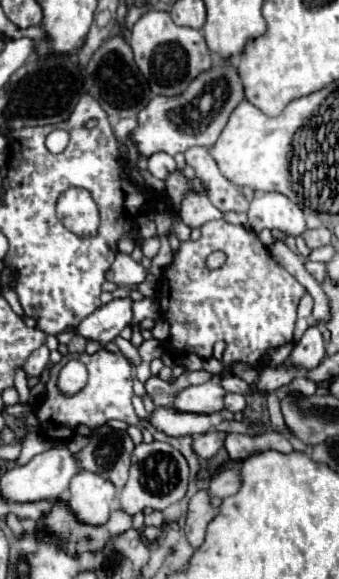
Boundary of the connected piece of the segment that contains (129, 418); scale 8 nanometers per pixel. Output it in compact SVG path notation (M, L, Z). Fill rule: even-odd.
M102 347L94 355L86 355L86 353L66 355L66 357L62 357L60 363L54 365L54 369L50 373L50 379L52 381L46 383L48 393L42 401L42 405L36 409L36 417L40 419L40 425L42 425L44 435L48 439L52 439L52 441L70 439L78 425L88 425L90 429L94 429L94 427L104 425L106 421L112 421L112 419L126 421L128 425L138 423L138 415L134 413L134 407L130 403L130 399L134 395L132 393L132 367L130 367L128 359L122 353L110 353ZM68 359L80 359L88 369L88 383L74 397L62 397L56 389L56 377L58 377L60 369L64 367L64 363Z

